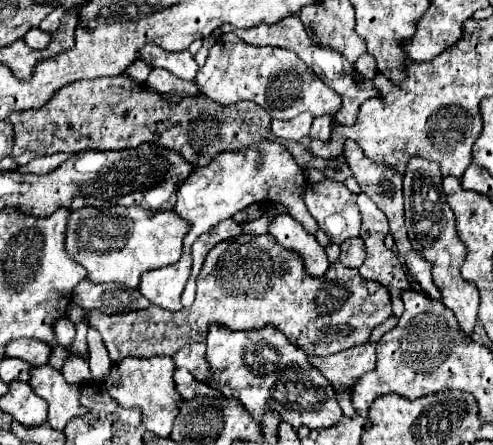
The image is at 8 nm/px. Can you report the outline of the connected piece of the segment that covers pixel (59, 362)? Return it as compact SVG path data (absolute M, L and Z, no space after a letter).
M54 347L54 349L52 349L52 357L50 357L48 363L50 363L54 369L62 369L62 365L64 365L66 359L68 359L68 355L70 355L70 353L68 353L64 347Z

